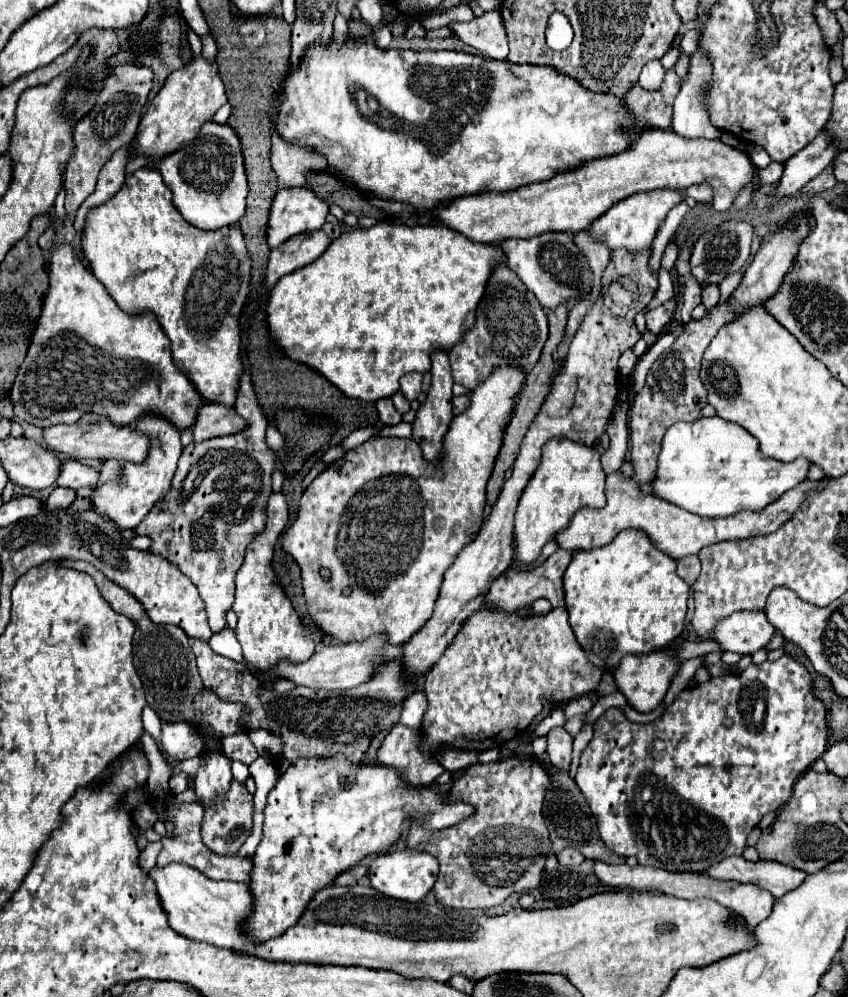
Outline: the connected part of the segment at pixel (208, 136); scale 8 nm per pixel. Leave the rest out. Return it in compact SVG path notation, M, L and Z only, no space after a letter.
M213 121L205 123L197 139L193 139L181 151L163 157L157 169L161 171L165 185L173 191L175 207L191 225L205 231L221 229L237 225L237 221L245 215L249 193L245 161L241 153L241 141L229 125L219 125Z

